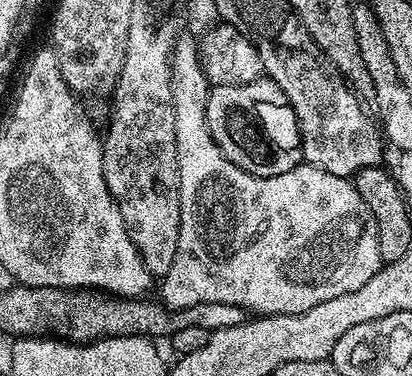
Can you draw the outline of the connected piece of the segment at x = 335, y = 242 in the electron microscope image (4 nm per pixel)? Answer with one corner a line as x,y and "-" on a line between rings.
183,38
183,42
173,42
171,48
171,83
173,84
173,116
177,132
177,164
179,165
179,199
181,200
181,228
177,240
177,256
173,256
173,268
161,280
163,297
161,302
168,310
190,308
195,304
220,303
240,306
246,312
254,312
259,316
269,314
300,314
309,312
309,308
317,308
317,304
325,304
325,300
334,300
337,296
345,296
345,292
357,292
361,284
369,284
373,276
383,267
381,244
377,232
377,220
371,209
361,200
361,192
357,192
354,181
350,177
342,178
332,172
323,171
320,167
300,164
289,168
289,172
281,172
281,176
265,176
258,178
233,164
217,148
211,139
207,123
207,98
211,94
211,83
203,74
203,64
199,54
191,54
191,42

